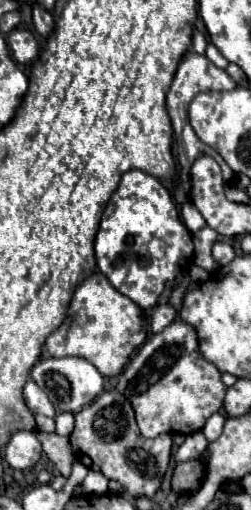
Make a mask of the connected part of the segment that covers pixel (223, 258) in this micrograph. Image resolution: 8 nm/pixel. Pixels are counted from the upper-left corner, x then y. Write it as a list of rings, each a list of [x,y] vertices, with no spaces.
[[[216,241],[214,243],[214,247],[212,247],[212,257],[214,257],[214,261],[218,263],[218,265],[228,265],[232,259],[234,259],[234,249],[232,249],[232,245],[230,243],[226,243],[226,241]]]

